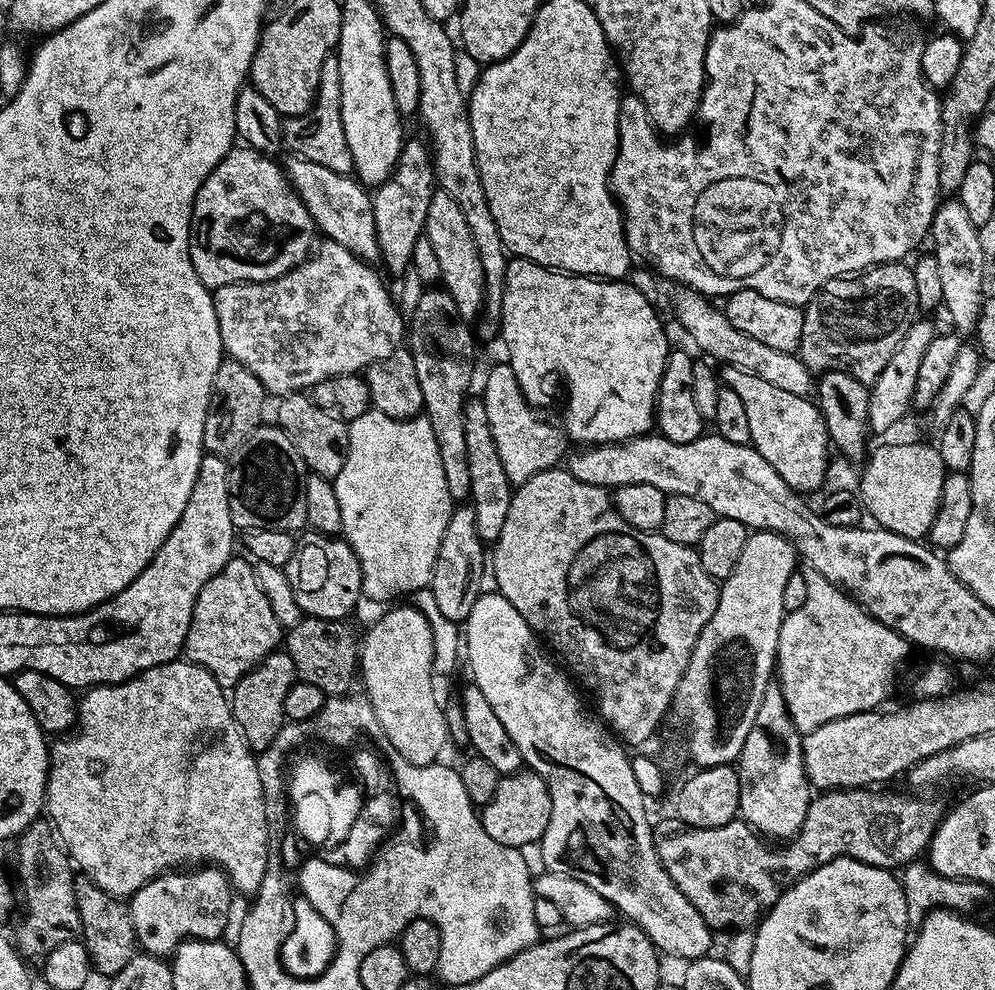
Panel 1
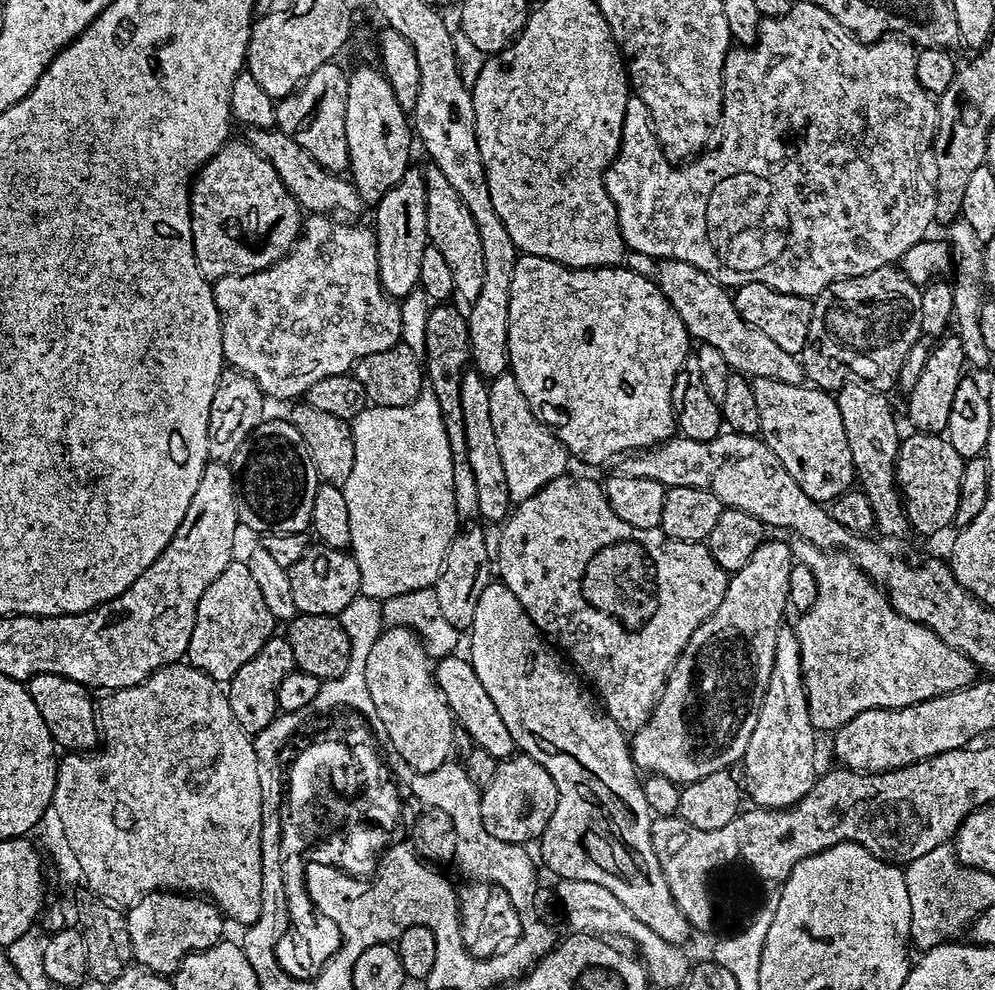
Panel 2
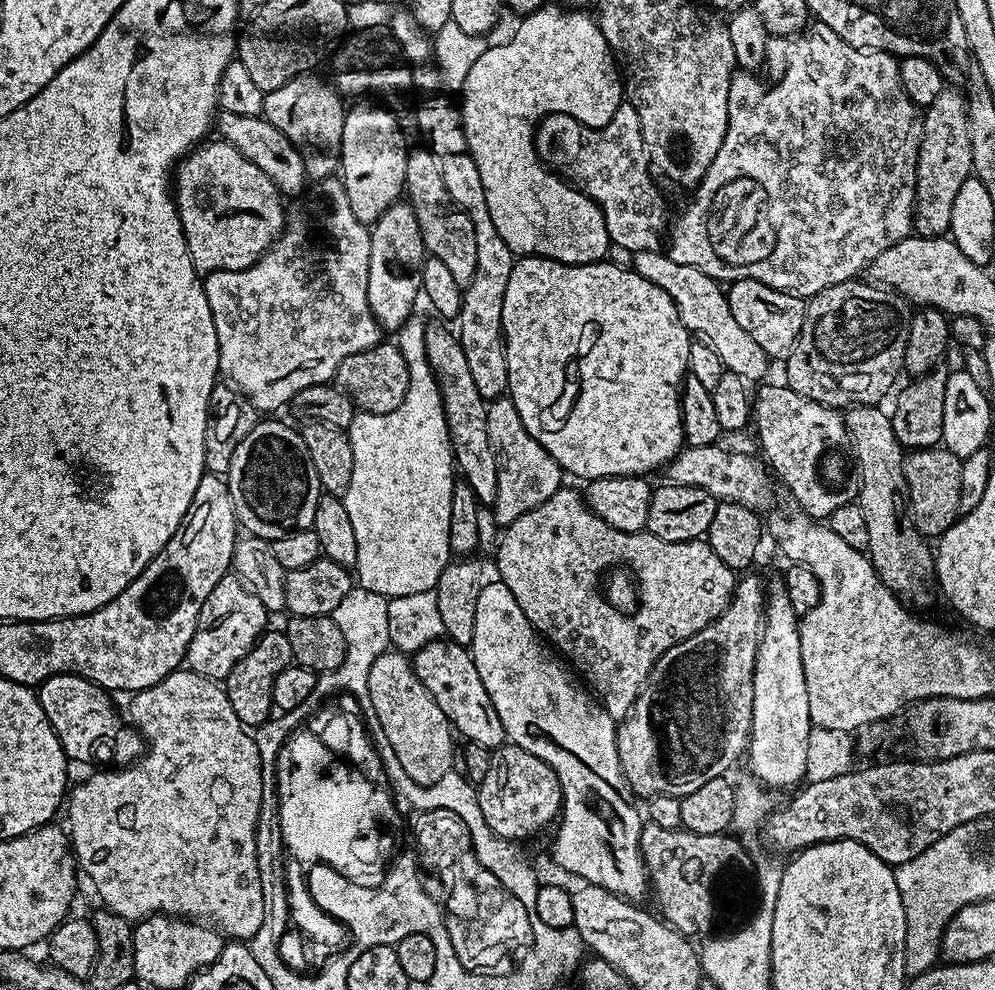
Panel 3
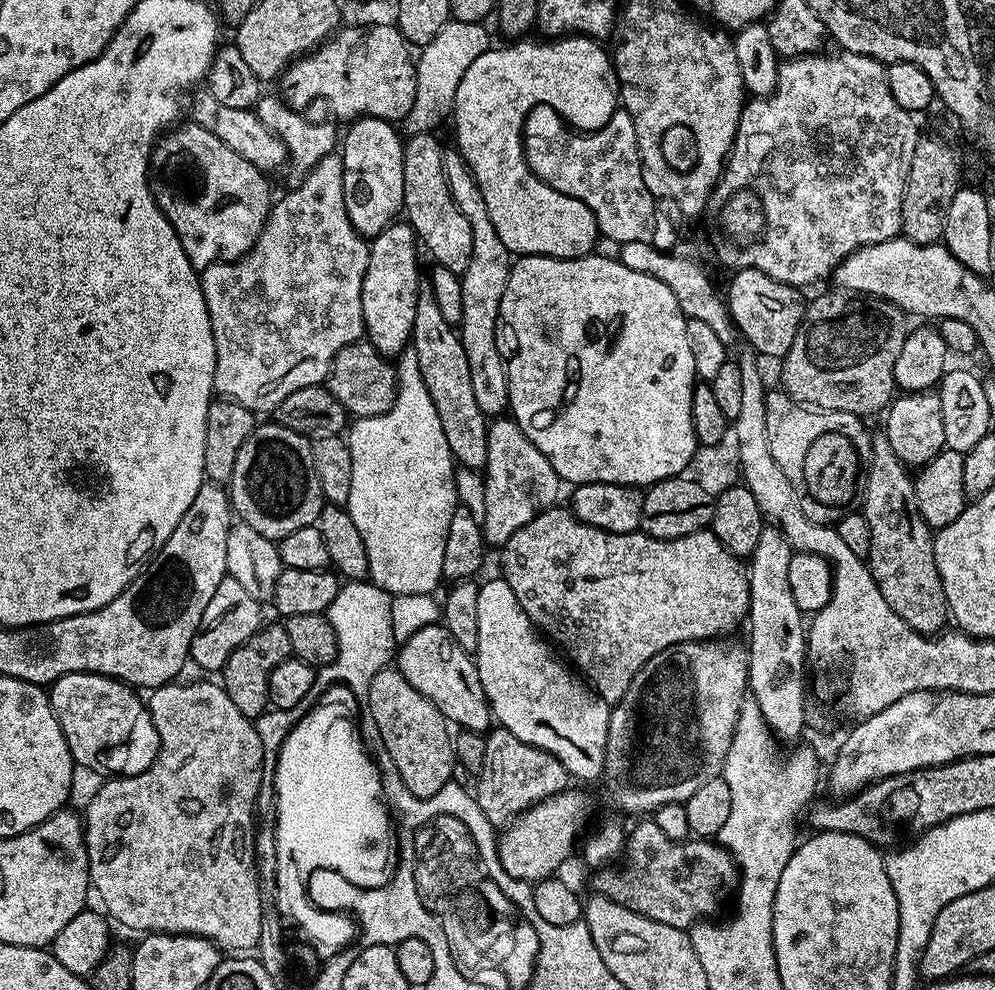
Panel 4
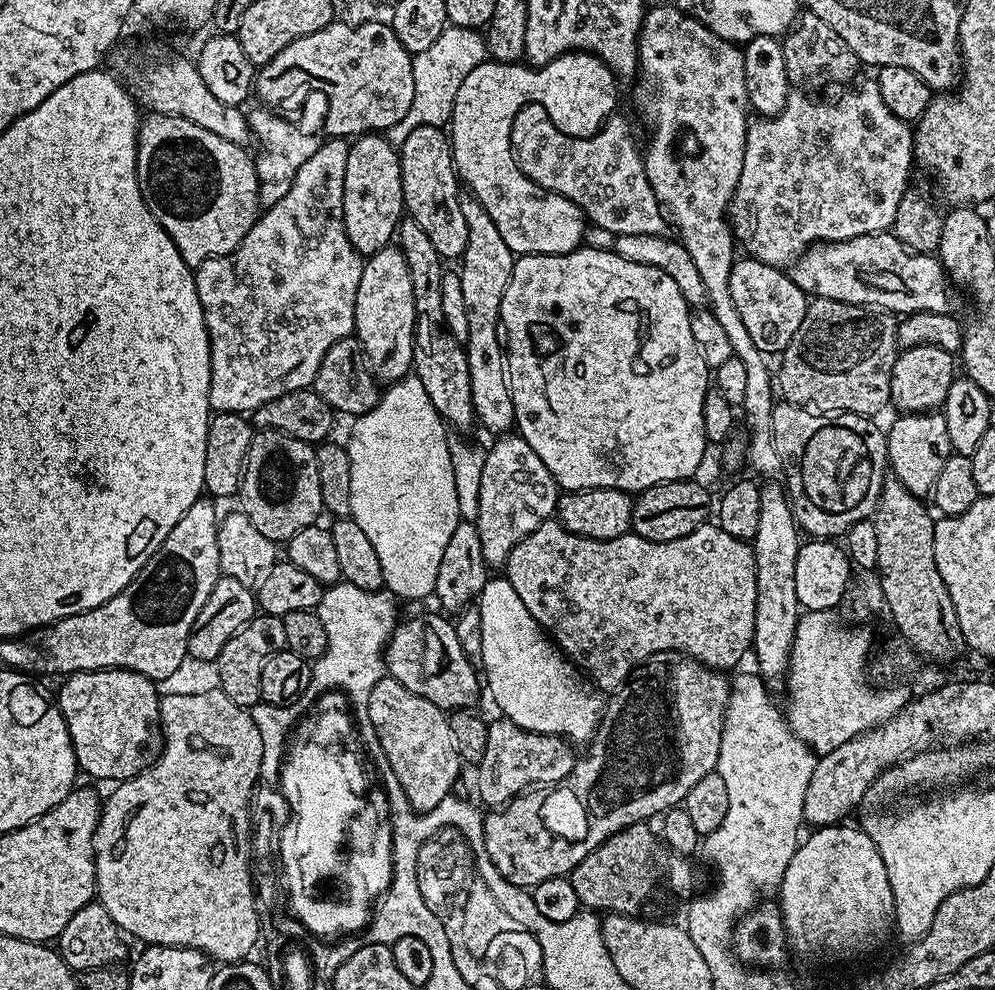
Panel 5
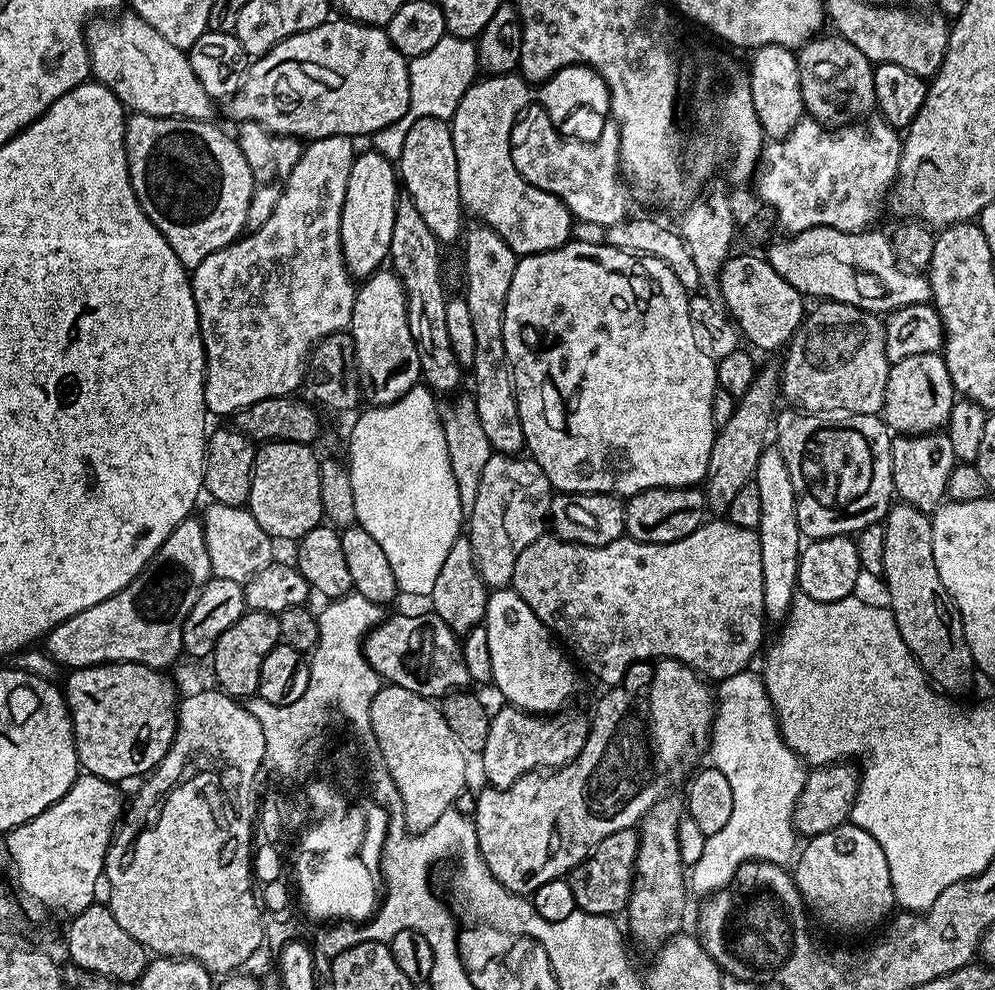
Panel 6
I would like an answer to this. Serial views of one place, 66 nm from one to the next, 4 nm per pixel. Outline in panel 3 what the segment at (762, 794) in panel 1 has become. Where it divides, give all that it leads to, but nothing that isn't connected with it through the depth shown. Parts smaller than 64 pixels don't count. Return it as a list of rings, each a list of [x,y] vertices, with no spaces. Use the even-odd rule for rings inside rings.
[[[783,579],[768,580],[764,597],[764,630],[760,633],[760,645],[754,664],[754,706],[752,707],[752,734],[746,748],[746,760],[752,766],[751,775],[769,789],[792,788],[805,779],[807,739],[812,730],[810,698],[806,694],[806,674],[802,670],[802,642],[800,641],[800,617],[790,606],[790,594],[786,594]]]

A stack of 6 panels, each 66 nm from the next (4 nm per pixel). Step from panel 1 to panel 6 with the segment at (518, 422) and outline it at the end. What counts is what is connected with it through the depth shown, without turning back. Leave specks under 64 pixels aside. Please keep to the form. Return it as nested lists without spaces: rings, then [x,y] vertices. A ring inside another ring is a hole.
[[[494,454],[483,467],[472,517],[466,520],[466,535],[472,543],[478,574],[489,589],[507,588],[514,578],[518,554],[530,542],[545,535],[550,520],[554,489],[542,466],[523,455]]]

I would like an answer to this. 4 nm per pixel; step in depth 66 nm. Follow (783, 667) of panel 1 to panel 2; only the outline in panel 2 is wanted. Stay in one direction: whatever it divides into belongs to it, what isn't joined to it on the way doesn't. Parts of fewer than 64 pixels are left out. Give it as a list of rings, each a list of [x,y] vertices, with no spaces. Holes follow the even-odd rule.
[[[793,539],[790,544],[793,557],[799,563],[805,564],[814,576],[816,583],[816,597],[814,598],[814,606],[810,606],[808,612],[799,613],[797,624],[794,624],[794,631],[797,638],[797,644],[800,647],[800,678],[804,685],[804,695],[808,700],[808,714],[813,728],[823,730],[835,730],[843,726],[844,723],[850,722],[858,714],[863,711],[878,710],[879,708],[904,708],[914,706],[916,703],[926,702],[935,696],[948,695],[954,691],[960,691],[963,688],[970,687],[971,684],[978,680],[978,669],[973,664],[970,657],[960,653],[958,649],[952,649],[940,640],[934,633],[928,631],[927,628],[913,621],[906,619],[892,608],[886,599],[885,593],[881,591],[876,584],[872,583],[865,572],[856,565],[847,551],[829,550],[827,548],[816,548],[810,541]]]

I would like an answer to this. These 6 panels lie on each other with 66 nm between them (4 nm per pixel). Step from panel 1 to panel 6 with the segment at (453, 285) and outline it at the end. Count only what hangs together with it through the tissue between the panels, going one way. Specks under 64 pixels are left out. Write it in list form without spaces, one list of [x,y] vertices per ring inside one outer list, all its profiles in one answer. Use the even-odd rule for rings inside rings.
[[[426,116],[411,126],[398,161],[398,180],[407,199],[414,202],[426,226],[430,226],[430,234],[434,234],[441,245],[448,246],[456,239],[457,243],[466,228],[466,213],[458,190],[458,158],[454,154],[449,121]]]

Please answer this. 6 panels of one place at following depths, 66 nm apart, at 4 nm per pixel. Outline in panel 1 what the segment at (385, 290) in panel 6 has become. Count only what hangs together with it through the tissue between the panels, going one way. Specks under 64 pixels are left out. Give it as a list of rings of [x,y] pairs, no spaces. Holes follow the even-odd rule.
[[[405,139],[395,170],[388,175],[388,181],[385,184],[375,189],[372,196],[380,260],[392,272],[409,271],[415,240],[424,235],[426,210],[430,210],[430,198],[434,191],[432,157],[429,145],[423,139],[421,140]]]

